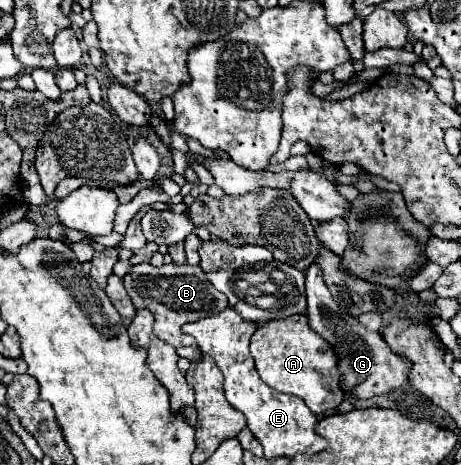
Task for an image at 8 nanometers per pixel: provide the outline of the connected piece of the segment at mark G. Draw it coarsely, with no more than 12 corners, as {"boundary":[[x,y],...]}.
{"boundary":[[306,271],[308,325],[338,357],[340,389],[372,399],[410,385],[412,363]]}

